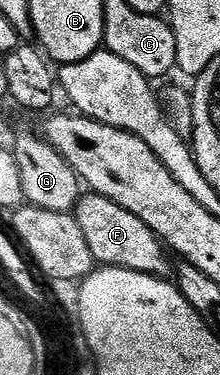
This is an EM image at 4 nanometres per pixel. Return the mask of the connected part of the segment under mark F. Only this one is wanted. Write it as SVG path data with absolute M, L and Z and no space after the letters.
M86 193L79 198L78 206L72 214L84 233L84 241L88 241L88 249L92 249L95 264L104 267L123 267L136 273L159 277L169 276L169 271L171 274L172 263L170 267L169 261L166 260L167 248L158 234L148 229L148 225L144 225L140 217L136 217L136 213L128 213L128 209L116 205L116 201L108 197Z

